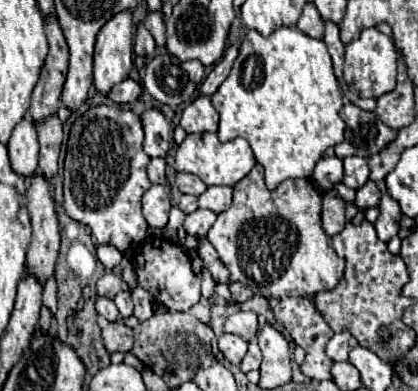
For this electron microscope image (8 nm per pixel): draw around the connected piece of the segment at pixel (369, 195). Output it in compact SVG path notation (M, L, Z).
M368 180L362 188L356 190L356 206L360 210L368 210L372 206L378 206L380 204L380 196L382 196L382 192L378 190L378 186L372 180Z

